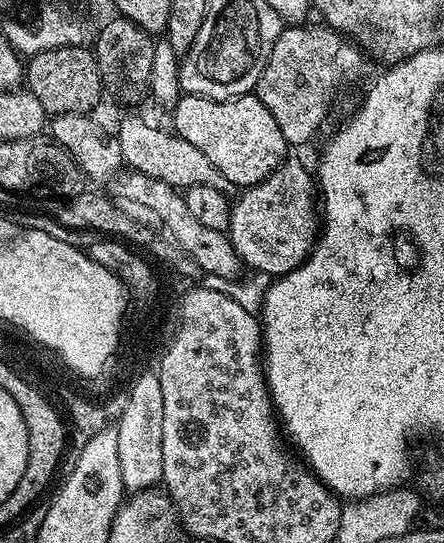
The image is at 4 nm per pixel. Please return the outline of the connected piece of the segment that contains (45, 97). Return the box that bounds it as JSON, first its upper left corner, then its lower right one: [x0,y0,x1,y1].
[24,44,104,116]

